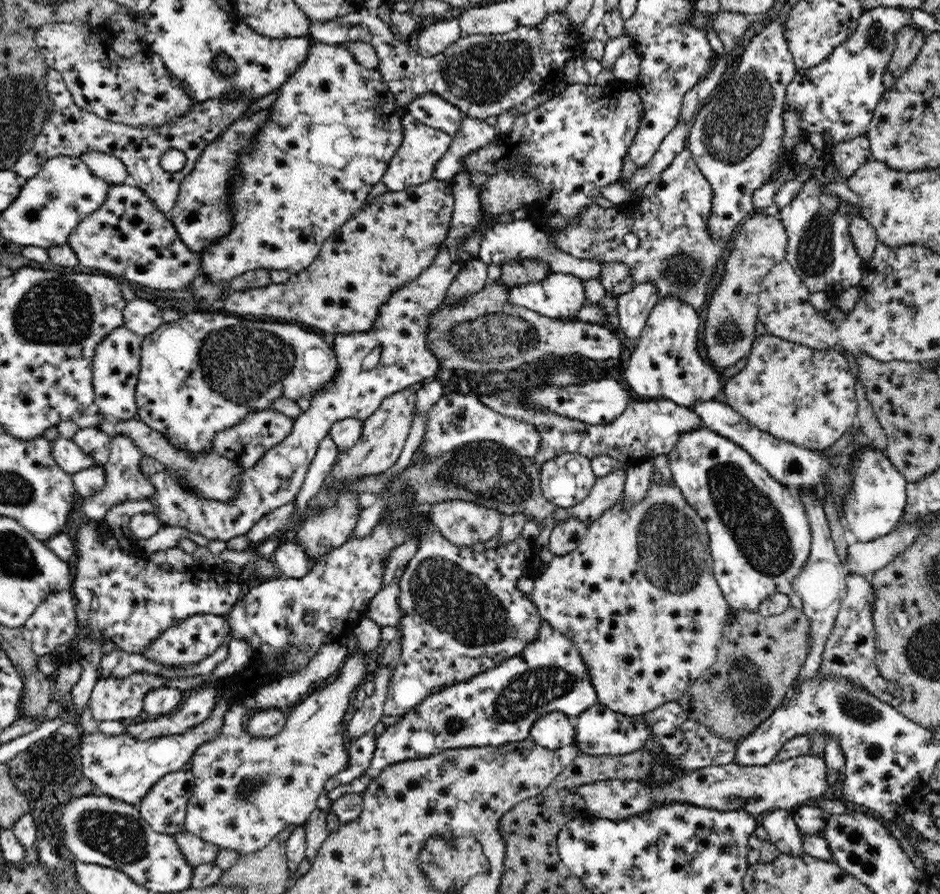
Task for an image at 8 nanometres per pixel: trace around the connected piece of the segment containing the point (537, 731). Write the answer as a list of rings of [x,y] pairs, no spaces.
[[[554,711],[538,718],[529,736],[542,748],[558,750],[575,742],[575,725],[573,719]]]

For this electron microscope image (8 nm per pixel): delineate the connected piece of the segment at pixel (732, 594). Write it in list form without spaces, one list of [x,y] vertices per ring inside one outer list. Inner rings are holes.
[[[704,426],[682,432],[667,456],[674,483],[706,525],[713,574],[727,604],[732,609],[756,612],[767,596],[794,593],[794,580],[809,560],[812,541],[808,515],[798,492],[774,480],[741,446]]]

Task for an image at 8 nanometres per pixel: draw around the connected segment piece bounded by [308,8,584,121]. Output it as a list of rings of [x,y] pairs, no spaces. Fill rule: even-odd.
[[[366,8],[346,14],[342,18],[330,18],[326,22],[309,20],[308,36],[331,45],[342,45],[350,41],[360,41],[372,45],[379,60],[377,70],[382,73],[384,85],[394,95],[400,108],[406,109],[424,92],[432,92],[454,104],[463,114],[482,121],[515,109],[536,92],[541,92],[558,83],[563,76],[566,62],[582,57],[584,44],[578,26],[570,22],[565,13],[559,12],[547,14],[546,18],[536,26],[520,25],[504,34],[460,36],[452,46],[442,50],[440,54],[434,54],[434,56],[419,55],[414,48],[401,40],[390,24],[383,22],[374,12]]]

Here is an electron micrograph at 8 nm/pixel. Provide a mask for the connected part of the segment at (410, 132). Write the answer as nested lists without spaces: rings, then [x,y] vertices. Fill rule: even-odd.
[[[409,110],[402,116],[401,123],[404,140],[402,140],[400,148],[396,150],[396,154],[391,158],[388,168],[381,178],[390,192],[400,192],[400,190],[406,190],[410,186],[424,184],[424,182],[434,179],[436,162],[446,154],[446,150],[450,148],[454,141],[454,137],[444,130],[437,130],[417,121]]]

